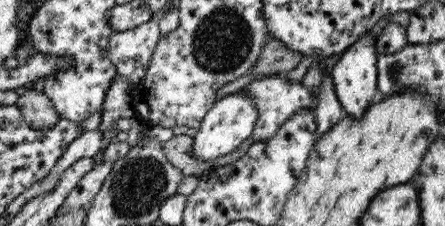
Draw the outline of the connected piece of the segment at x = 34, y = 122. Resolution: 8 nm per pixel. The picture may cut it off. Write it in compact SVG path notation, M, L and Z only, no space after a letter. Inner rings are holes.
M26 91L24 94L19 94L16 104L26 124L34 130L48 131L56 126L60 119L64 119L58 114L52 100L44 93ZM42 118L50 118L50 122L40 122Z

